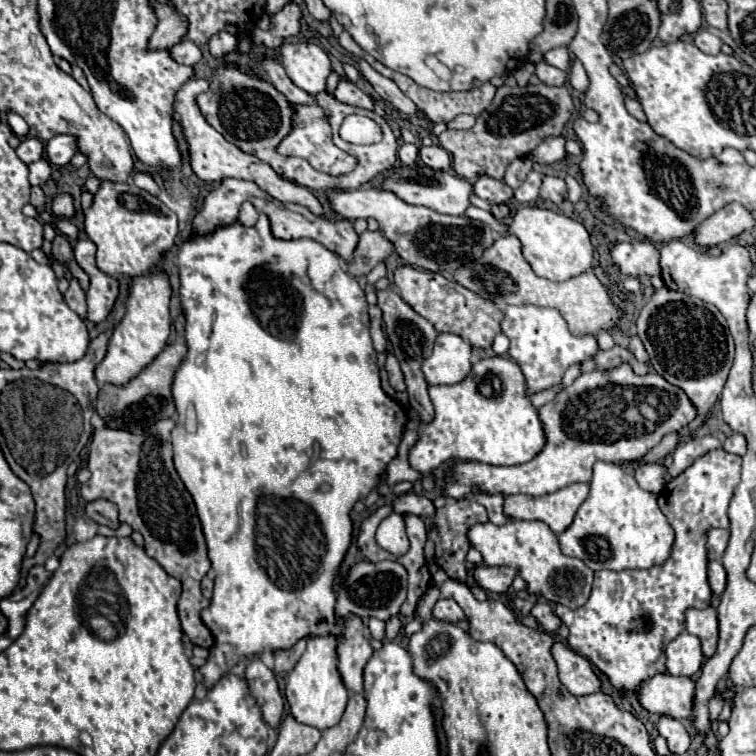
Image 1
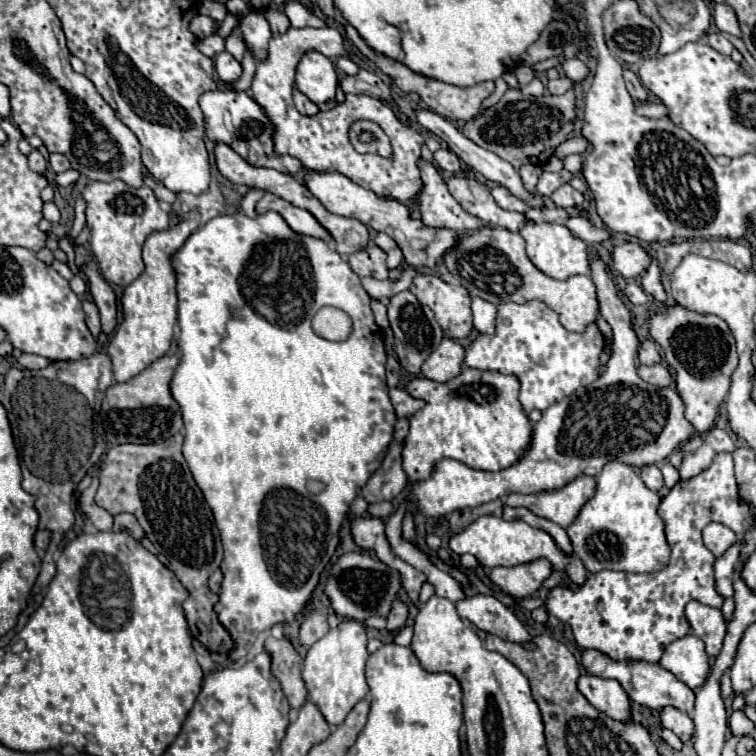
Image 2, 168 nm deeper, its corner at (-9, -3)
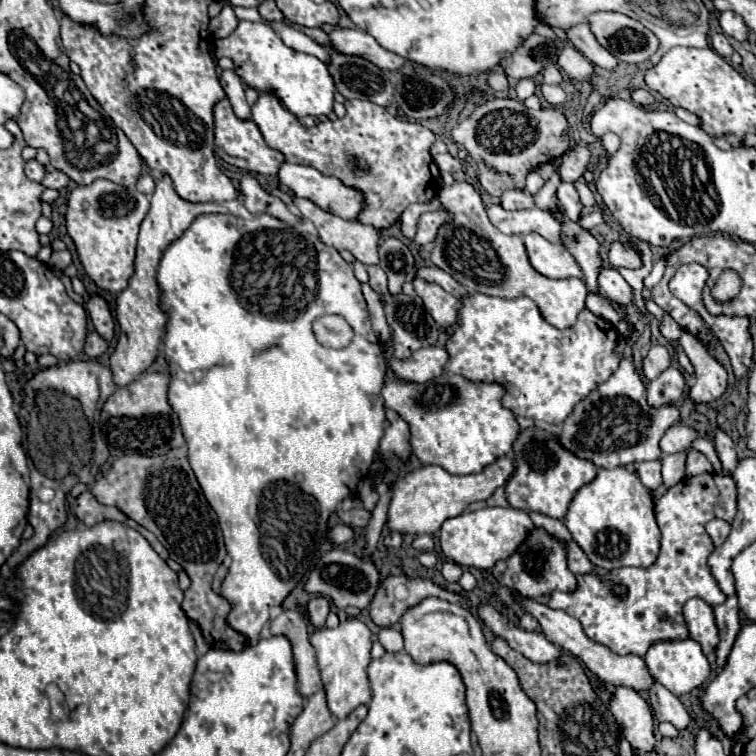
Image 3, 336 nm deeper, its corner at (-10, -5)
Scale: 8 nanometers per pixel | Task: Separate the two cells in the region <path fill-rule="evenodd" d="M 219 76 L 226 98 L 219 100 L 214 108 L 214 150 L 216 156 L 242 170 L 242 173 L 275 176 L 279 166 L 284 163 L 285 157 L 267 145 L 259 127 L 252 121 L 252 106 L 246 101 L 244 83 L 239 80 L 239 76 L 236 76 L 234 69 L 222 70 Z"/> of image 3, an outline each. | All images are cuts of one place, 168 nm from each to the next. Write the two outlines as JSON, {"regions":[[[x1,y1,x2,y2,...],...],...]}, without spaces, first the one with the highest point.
{"regions":[[[234,69,222,70,219,76,232,112,240,120,252,120,252,106,246,101,244,83,239,80,239,76,236,76]],[[224,98,219,100,214,108,214,145,216,156,221,160,234,165,242,170,242,173,248,172,250,174,257,174,263,176,276,175,279,166,285,161,285,157,276,149,271,149,267,145,265,138,259,131,259,127,252,120,240,120,232,112,229,101]]]}

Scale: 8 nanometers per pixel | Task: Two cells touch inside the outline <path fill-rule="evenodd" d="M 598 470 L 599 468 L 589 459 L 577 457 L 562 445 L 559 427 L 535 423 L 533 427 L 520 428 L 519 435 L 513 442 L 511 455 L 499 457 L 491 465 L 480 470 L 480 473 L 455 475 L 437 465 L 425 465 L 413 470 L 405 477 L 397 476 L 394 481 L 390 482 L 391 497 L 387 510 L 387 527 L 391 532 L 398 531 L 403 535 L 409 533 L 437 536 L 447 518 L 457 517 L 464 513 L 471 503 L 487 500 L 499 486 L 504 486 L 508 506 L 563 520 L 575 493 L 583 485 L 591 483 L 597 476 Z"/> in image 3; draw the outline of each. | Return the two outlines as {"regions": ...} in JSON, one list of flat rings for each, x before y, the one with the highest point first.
{"regions":[[[535,423,533,427,520,428,512,445,515,469,504,485,508,506,536,512,563,520,575,493,591,483,599,470,589,459,577,457,560,442,559,427]],[[508,455,499,457,491,465,480,470,480,473,455,475,437,465,425,465,405,477,397,476,390,482,391,497,387,510,387,527,391,532,398,531,403,535,409,533,437,536,447,518,464,513,471,503,487,500,497,487,507,483,514,469,512,456]]]}

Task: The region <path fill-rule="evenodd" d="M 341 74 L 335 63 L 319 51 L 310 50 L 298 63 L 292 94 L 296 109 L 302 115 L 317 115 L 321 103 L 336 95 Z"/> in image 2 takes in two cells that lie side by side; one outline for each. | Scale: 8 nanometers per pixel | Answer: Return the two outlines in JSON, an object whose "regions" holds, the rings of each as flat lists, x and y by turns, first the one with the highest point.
{"regions":[[[310,50,298,63,295,86,310,101,320,105,334,98,340,77,333,61,319,51]],[[293,86,292,90,294,104,296,105,296,109,302,115,317,115,320,111,320,107,318,107,317,103,310,101,306,95,301,93,296,86]]]}

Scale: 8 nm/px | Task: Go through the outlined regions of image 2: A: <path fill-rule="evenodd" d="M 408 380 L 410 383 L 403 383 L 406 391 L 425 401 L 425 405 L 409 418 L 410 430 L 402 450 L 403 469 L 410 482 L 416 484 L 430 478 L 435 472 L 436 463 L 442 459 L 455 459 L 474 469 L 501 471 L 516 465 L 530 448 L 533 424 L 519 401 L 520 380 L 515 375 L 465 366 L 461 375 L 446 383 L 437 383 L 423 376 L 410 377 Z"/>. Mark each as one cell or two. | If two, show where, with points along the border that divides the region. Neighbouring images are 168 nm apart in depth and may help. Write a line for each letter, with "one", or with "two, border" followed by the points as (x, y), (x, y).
A: one

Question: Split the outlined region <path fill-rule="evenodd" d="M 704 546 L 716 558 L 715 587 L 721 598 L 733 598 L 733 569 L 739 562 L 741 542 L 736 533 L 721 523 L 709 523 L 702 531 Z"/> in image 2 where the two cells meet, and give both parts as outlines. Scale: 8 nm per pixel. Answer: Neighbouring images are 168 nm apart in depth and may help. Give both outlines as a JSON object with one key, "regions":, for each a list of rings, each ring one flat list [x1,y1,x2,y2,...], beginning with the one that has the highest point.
{"regions":[[[709,523,702,531,704,546,715,558,722,557,739,540,736,533,721,523]],[[738,541,726,551,725,555,716,558,714,562,715,587,721,598,733,598,733,569,739,562,741,542]]]}

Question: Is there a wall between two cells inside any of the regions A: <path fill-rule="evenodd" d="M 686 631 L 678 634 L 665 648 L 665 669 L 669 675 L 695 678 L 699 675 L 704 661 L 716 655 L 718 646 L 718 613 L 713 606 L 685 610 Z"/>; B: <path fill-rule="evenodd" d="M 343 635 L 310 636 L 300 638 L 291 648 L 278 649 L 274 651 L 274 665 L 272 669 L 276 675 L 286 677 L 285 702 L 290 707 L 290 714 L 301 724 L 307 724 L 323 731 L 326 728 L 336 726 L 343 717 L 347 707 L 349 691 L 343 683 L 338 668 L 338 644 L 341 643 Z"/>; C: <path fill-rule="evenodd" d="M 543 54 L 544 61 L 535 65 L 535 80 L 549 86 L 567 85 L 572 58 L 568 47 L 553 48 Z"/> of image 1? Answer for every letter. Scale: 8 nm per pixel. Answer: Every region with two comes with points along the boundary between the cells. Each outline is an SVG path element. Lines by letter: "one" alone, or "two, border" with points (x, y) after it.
A: two, border (685, 631), (692, 633), (700, 642), (700, 649), (705, 659)
B: two, border (307, 638), (301, 655), (286, 676)
C: two, border (544, 61), (556, 67), (567, 73)

